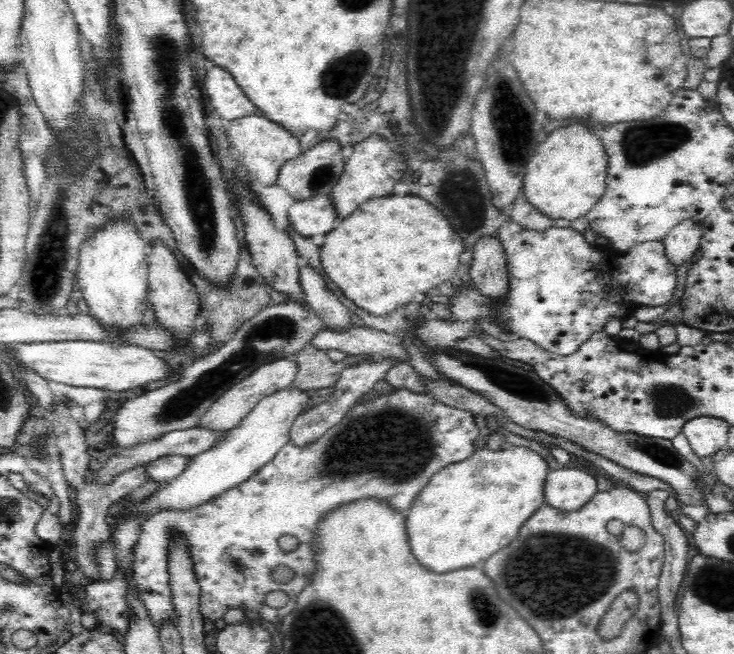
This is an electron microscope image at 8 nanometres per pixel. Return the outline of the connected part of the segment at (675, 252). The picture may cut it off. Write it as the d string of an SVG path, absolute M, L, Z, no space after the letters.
M686 219L673 227L661 241L665 255L676 267L685 264L698 250L703 236L703 225L694 219Z

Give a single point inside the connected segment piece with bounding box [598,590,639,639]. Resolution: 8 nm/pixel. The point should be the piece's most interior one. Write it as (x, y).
(621, 611)

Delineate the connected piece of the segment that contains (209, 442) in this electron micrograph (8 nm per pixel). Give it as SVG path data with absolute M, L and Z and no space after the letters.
M200 426L167 432L151 441L130 447L127 450L122 450L122 452L118 452L118 454L110 456L110 460L108 460L108 462L104 464L104 468L95 475L95 480L92 483L96 483L96 485L112 483L118 476L122 476L124 472L130 472L132 468L138 468L138 465L150 463L168 455L193 457L196 456L196 454L202 454L202 452L210 450L216 442L220 442L226 434L228 434L228 431L212 430L208 427Z

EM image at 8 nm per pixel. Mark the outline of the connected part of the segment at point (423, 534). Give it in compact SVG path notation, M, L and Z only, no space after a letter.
M481 444L472 456L462 462L446 466L426 484L406 511L406 532L412 553L425 567L436 573L448 572L484 562L512 542L524 522L545 504L544 484L548 477L548 464L534 450L524 446L508 446L491 450Z

